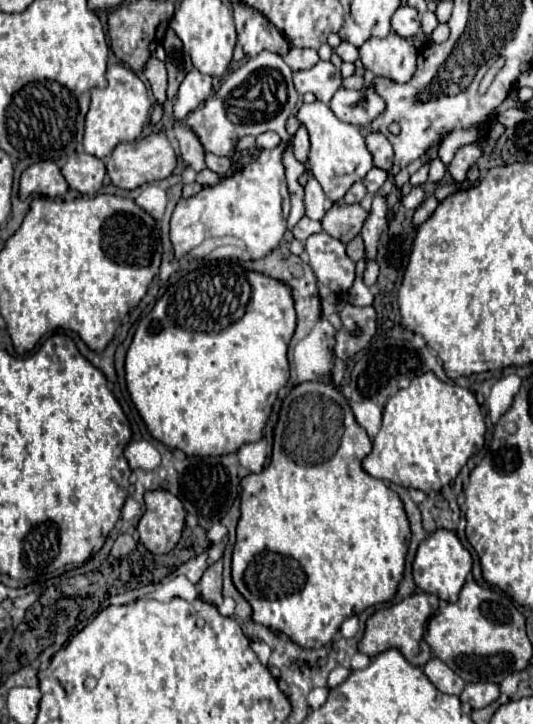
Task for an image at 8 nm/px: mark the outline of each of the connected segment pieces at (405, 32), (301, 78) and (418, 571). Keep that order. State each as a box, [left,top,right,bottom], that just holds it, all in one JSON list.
[[392,5,420,39],[294,61,342,103],[412,529,472,603]]

